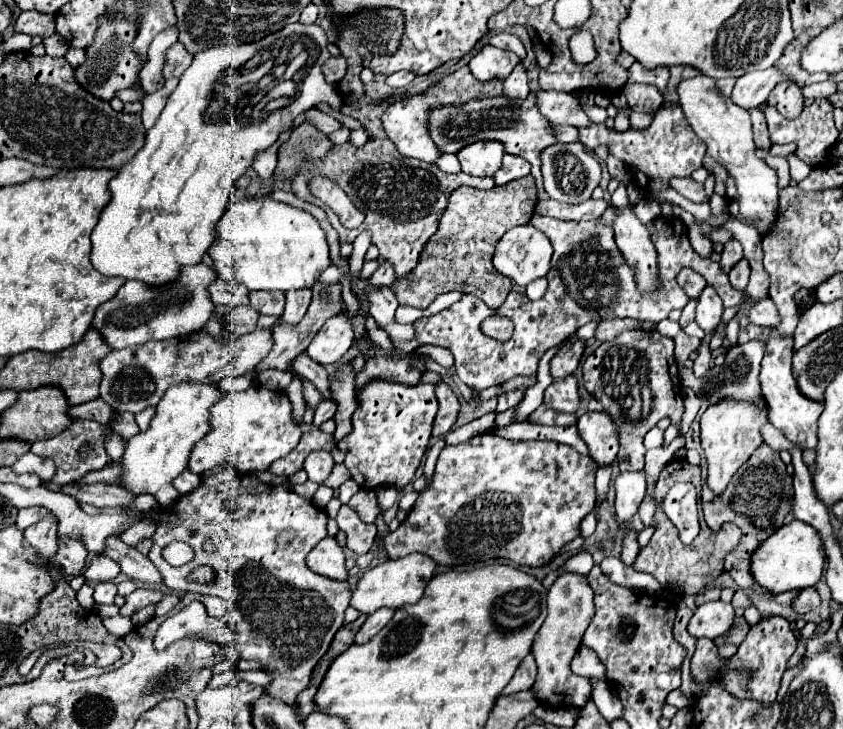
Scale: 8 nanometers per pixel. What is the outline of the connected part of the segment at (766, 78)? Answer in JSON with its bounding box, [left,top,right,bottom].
[731,67,789,109]

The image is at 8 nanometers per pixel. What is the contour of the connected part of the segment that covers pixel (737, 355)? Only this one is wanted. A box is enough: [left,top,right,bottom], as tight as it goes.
[681,341,765,411]

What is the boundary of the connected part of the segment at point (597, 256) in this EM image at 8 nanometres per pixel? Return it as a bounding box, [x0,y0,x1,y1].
[393,217,743,391]

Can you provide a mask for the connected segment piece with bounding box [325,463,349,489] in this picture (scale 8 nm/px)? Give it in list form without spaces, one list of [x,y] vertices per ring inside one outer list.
[[[339,463],[339,465],[335,465],[335,469],[333,469],[333,473],[329,475],[329,481],[325,481],[325,485],[327,487],[331,487],[331,489],[337,489],[343,481],[347,481],[349,479],[349,469],[343,465],[343,463]]]

